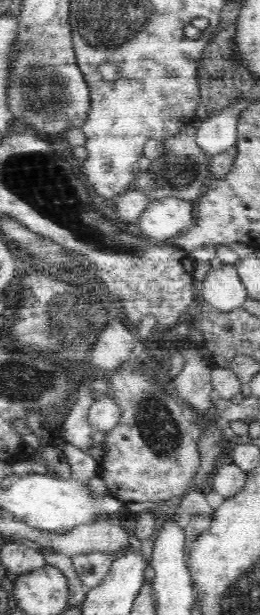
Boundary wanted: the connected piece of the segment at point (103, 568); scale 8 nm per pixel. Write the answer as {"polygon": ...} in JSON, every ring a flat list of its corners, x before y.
{"polygon":[[92,551,72,556,72,561,79,581,87,588,98,587,104,576,110,571,116,554]]}

